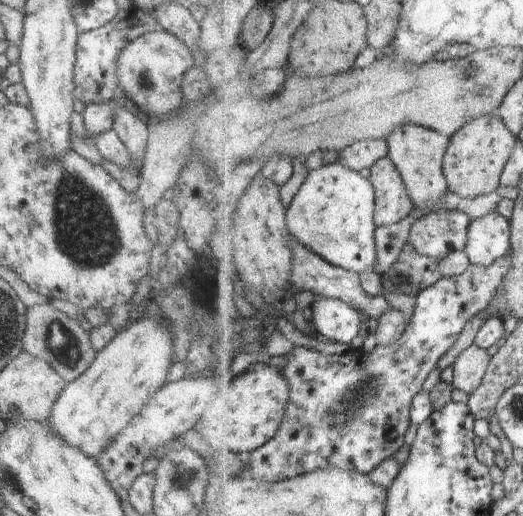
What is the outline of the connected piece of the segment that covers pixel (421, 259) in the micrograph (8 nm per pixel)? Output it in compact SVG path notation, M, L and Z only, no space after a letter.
M409 243L394 268L398 272L402 272L408 282L416 282L421 291L424 291L426 288L434 286L438 280L442 280L440 261L430 258L430 256L422 256L420 252L414 250L412 243Z

